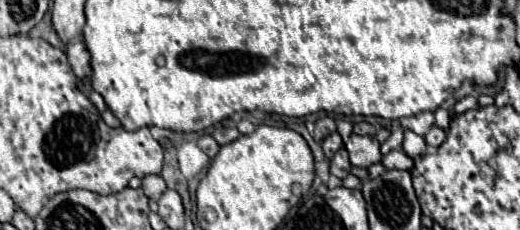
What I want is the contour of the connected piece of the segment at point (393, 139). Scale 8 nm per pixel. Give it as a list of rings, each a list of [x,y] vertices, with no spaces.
[[[399,127],[399,129],[391,131],[389,139],[381,145],[381,153],[387,155],[387,153],[393,151],[393,149],[401,149],[401,143],[403,143],[403,131],[401,131],[401,127]]]

